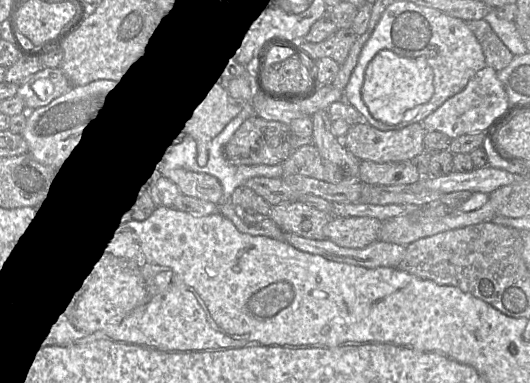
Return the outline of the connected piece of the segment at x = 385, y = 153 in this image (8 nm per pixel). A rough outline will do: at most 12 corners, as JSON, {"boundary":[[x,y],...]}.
{"boundary":[[422,123],[381,131],[351,126],[343,143],[360,161],[411,161],[424,152]]}

